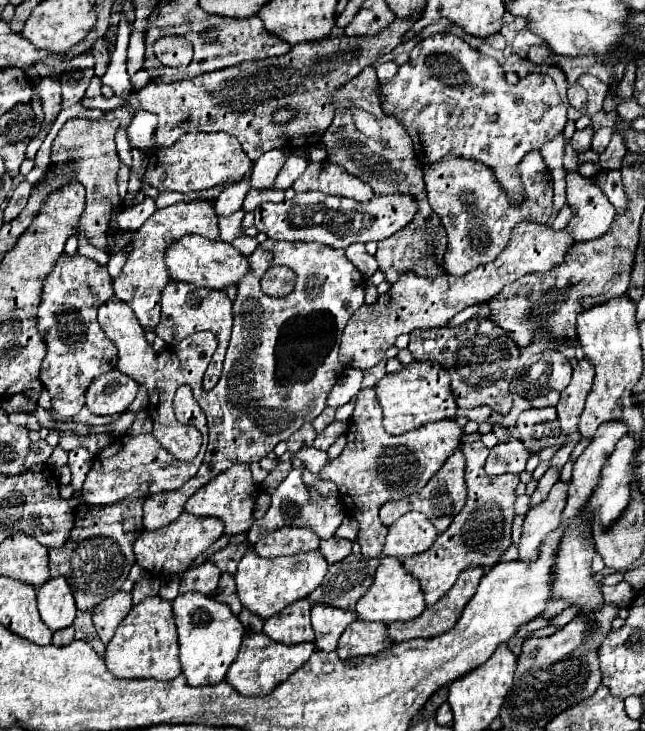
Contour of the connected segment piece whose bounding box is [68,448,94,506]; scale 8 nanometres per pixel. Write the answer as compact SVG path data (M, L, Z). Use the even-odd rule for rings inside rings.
M74 448L68 452L68 466L72 470L72 484L74 484L74 496L68 500L70 506L74 506L76 502L76 492L82 488L86 476L88 476L88 470L90 470L90 464L94 460L94 456L86 450L86 448Z

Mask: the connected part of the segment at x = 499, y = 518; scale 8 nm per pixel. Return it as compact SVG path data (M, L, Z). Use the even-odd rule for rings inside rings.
M472 442L460 446L466 458L466 484L468 484L468 500L458 516L454 516L450 528L442 532L436 542L422 554L404 562L404 568L418 578L426 604L436 604L458 580L460 572L470 566L494 566L500 562L502 554L512 544L510 528L514 520L514 502L516 502L516 486L520 484L518 474L502 474L488 476L484 472L484 462L488 458L488 448L482 442Z

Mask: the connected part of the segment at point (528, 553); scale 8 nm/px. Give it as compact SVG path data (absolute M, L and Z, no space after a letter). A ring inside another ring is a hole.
M558 480L550 490L548 498L530 508L530 512L526 514L522 538L518 544L520 560L534 560L542 540L552 530L558 528L560 514L564 512L564 506L566 506L566 498L568 498L568 484Z

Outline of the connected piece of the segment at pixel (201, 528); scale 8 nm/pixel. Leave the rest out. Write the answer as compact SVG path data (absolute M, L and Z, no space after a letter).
M182 514L172 524L142 532L138 542L134 544L136 562L146 568L148 572L166 572L166 574L182 574L188 570L188 566L208 548L212 546L220 536L224 534L224 522L218 518L196 518L194 514Z

